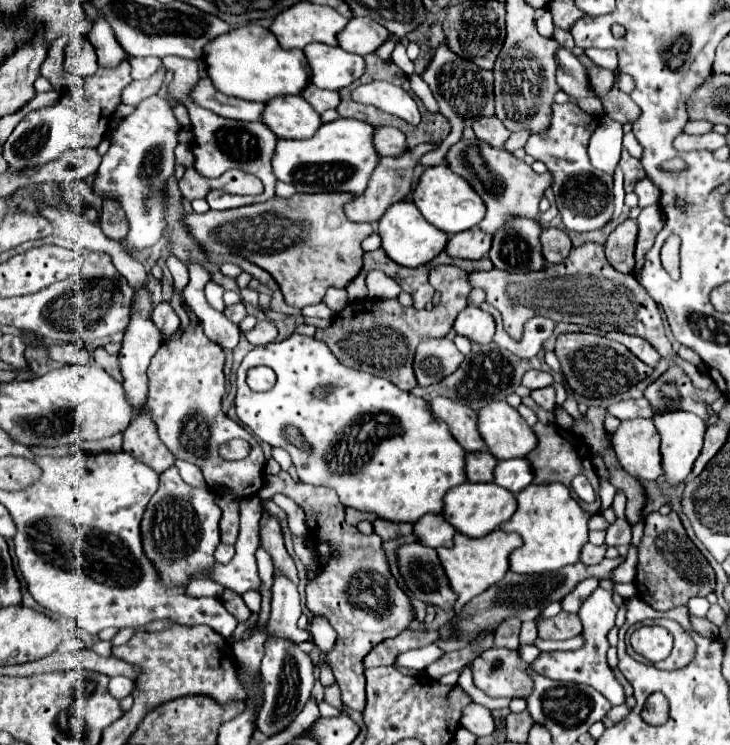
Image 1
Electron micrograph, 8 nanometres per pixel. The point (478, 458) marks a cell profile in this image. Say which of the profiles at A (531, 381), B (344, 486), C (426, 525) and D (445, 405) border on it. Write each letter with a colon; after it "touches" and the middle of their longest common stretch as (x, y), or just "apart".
A: apart
B: touches (465, 467)
C: apart
D: touches (475, 451)

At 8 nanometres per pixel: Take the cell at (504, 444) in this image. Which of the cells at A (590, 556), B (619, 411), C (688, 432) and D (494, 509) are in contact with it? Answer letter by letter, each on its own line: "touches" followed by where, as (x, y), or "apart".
A: apart
B: apart
C: apart
D: apart

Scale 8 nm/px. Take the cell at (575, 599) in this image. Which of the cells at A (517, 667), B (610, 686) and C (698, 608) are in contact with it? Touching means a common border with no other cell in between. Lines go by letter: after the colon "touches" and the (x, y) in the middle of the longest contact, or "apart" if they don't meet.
A: apart
B: touches (586, 598)
C: apart

